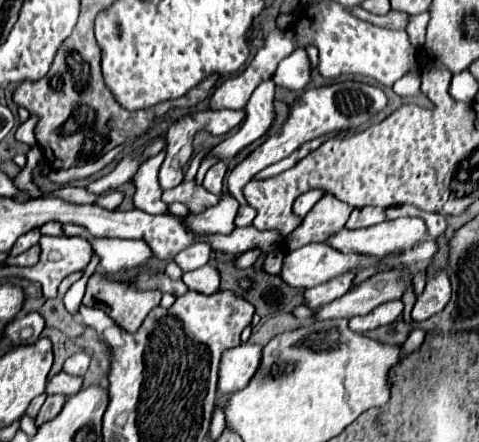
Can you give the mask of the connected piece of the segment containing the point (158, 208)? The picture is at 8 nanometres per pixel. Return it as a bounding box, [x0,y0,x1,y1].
[132,152,168,214]

